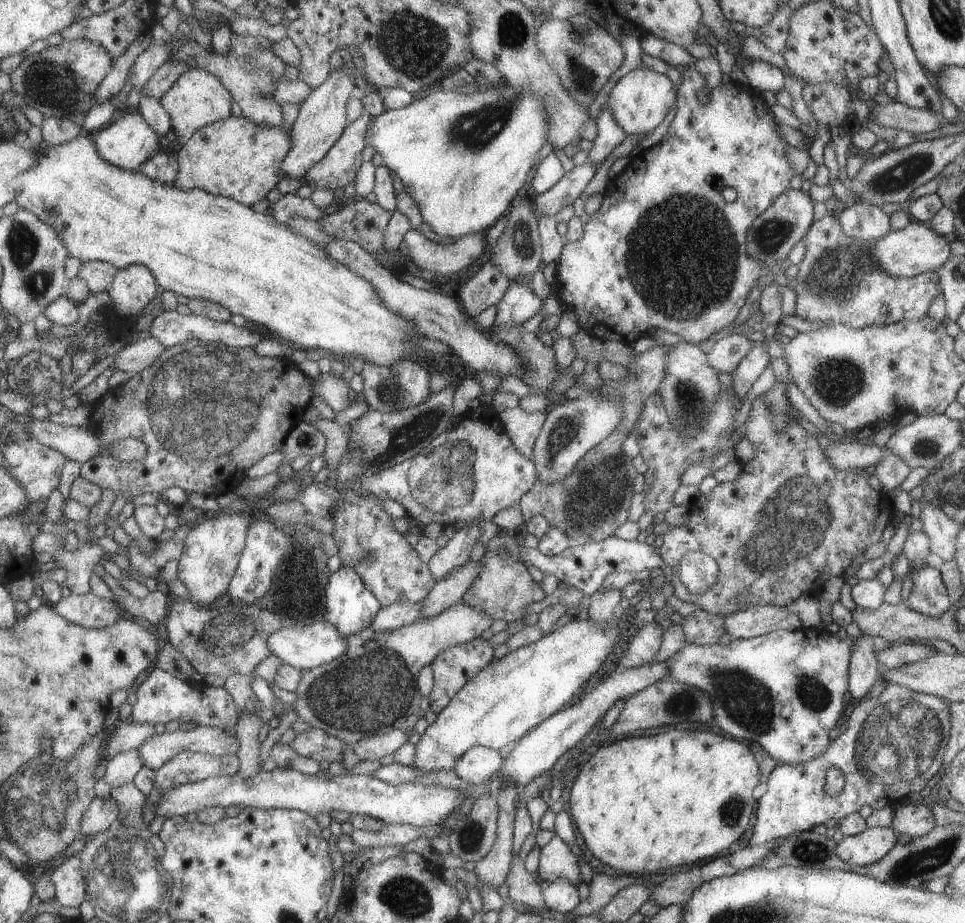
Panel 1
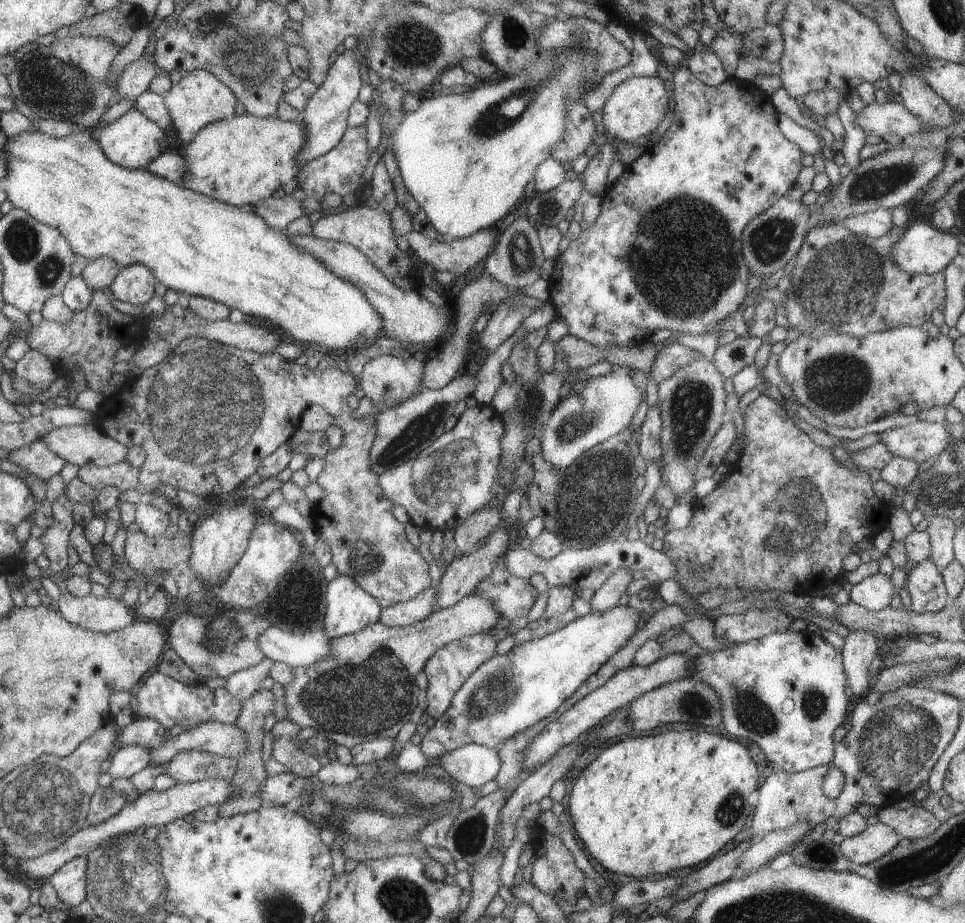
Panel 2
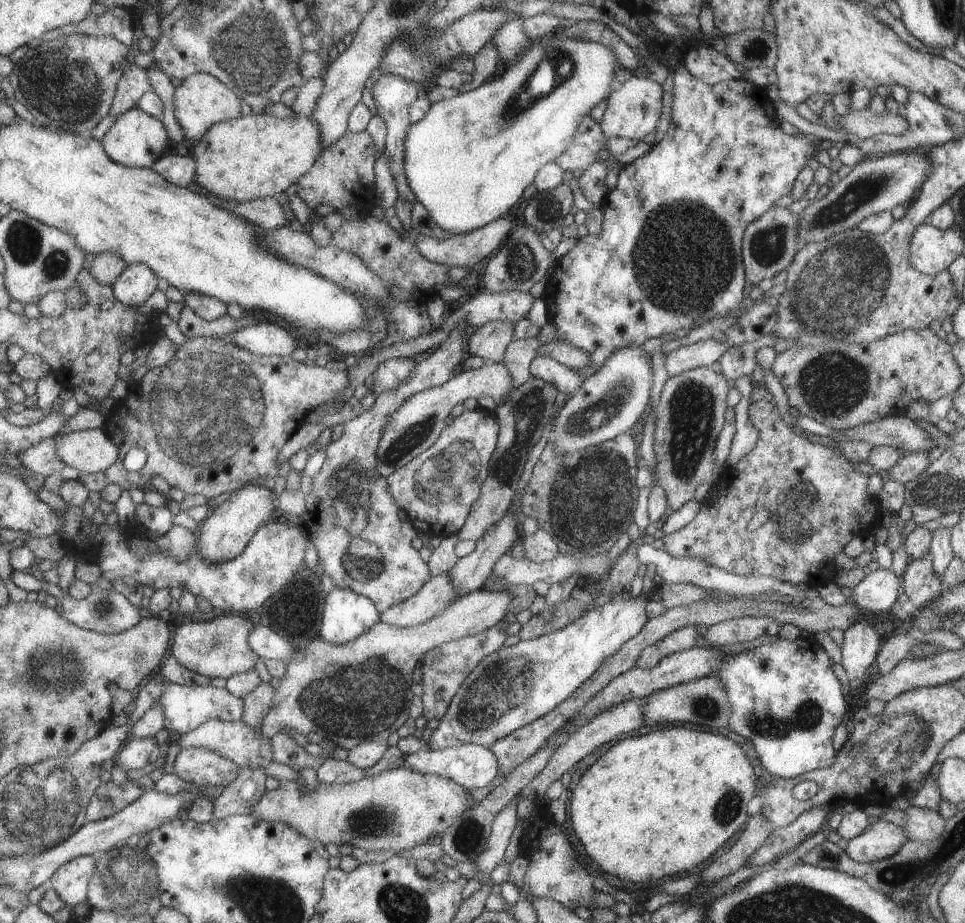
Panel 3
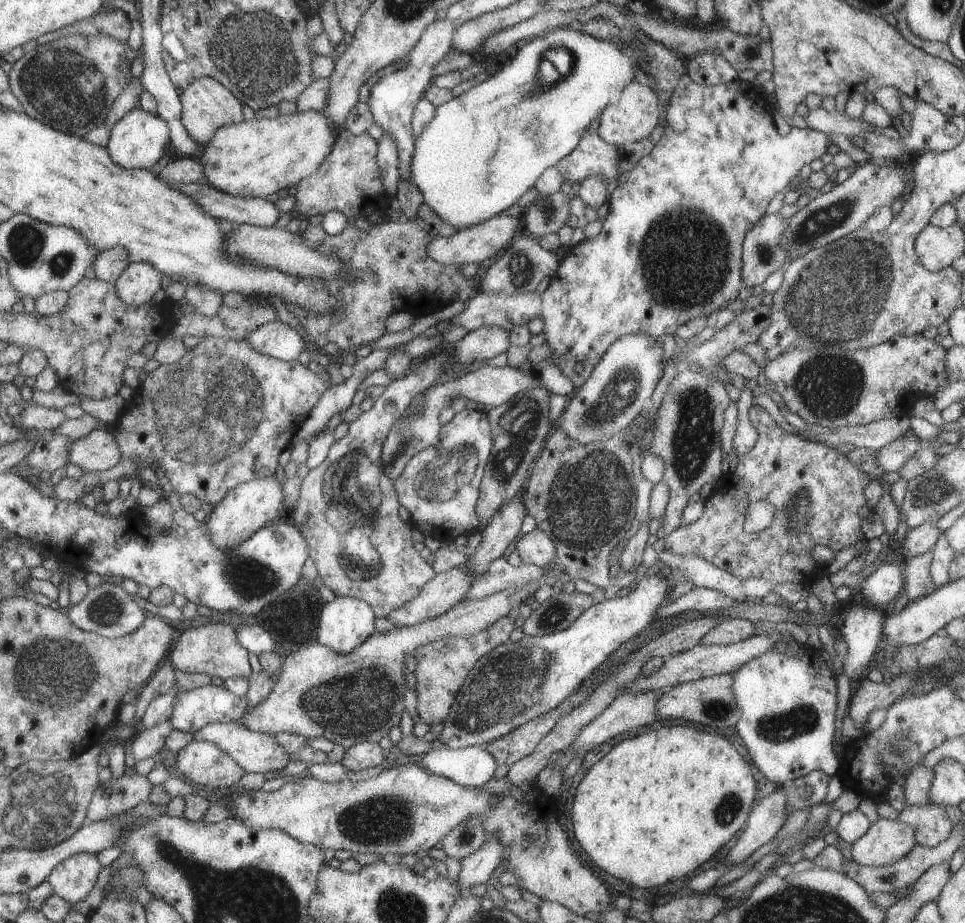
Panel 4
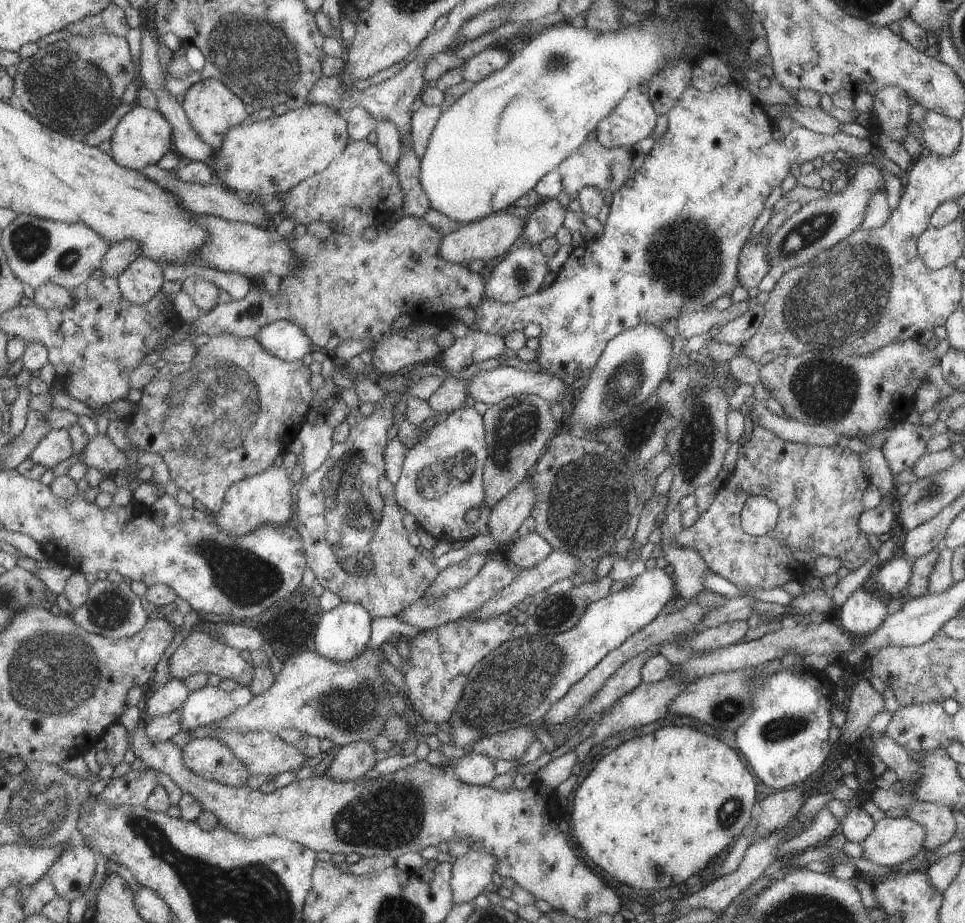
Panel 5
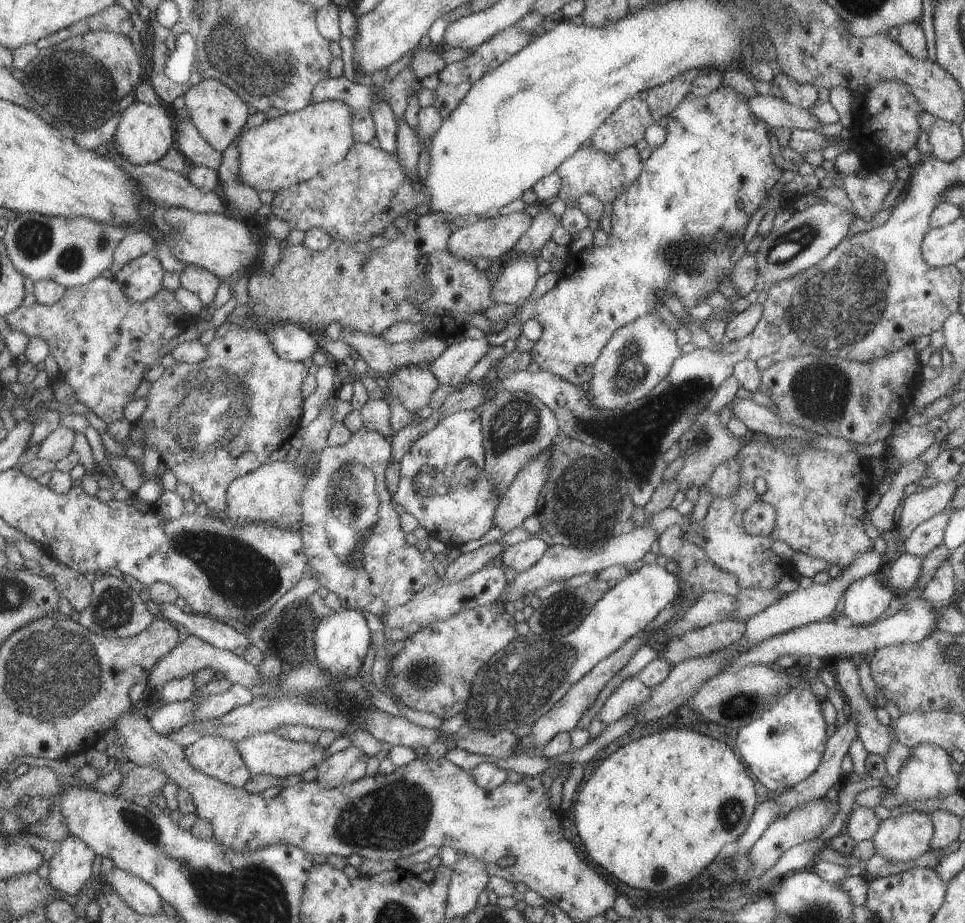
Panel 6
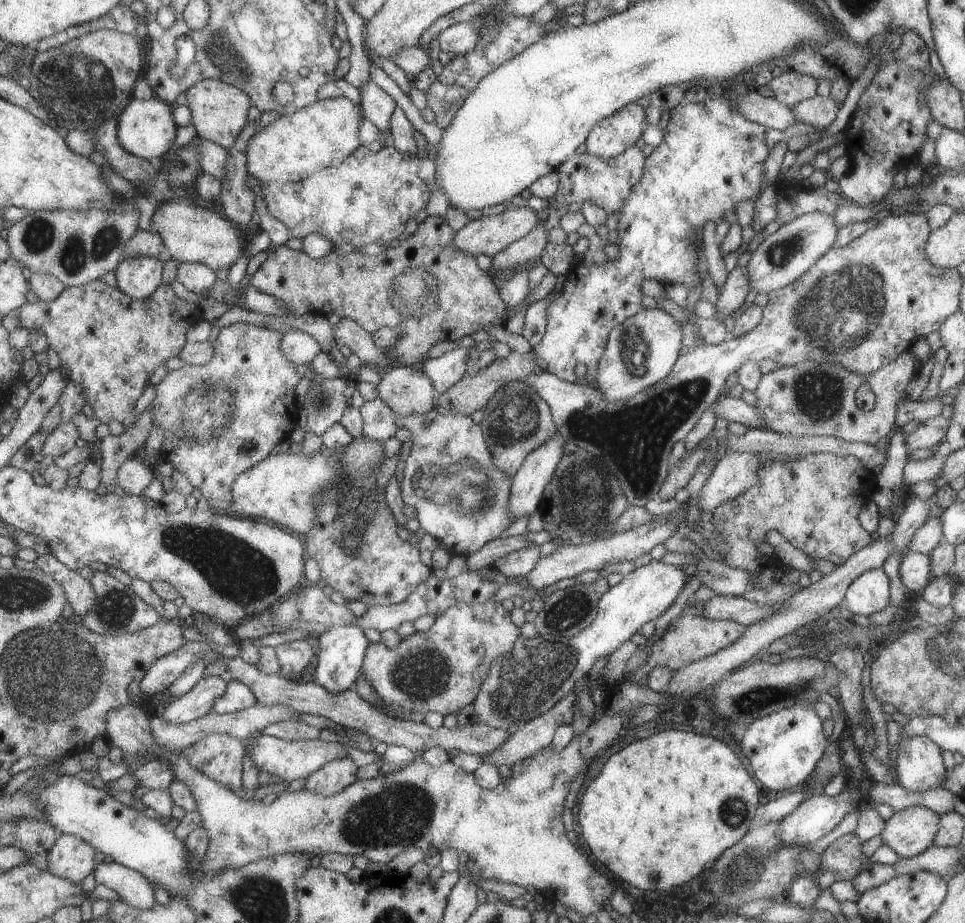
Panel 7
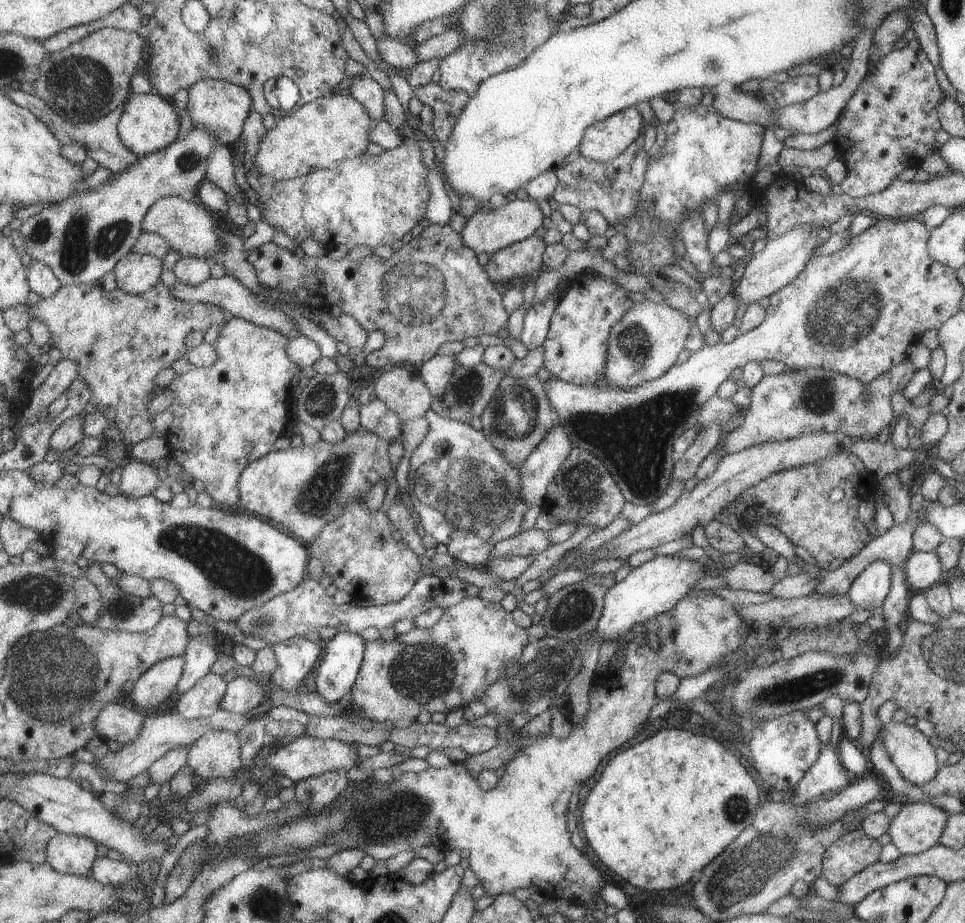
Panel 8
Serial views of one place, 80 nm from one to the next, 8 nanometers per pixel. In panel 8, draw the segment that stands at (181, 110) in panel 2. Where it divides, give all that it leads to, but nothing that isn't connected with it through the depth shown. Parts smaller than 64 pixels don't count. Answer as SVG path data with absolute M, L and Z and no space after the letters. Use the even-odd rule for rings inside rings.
M199 79L187 90L188 99L185 109L189 112L192 124L213 133L221 145L234 146L235 140L240 138L244 120L253 106L250 93L243 87L223 79Z

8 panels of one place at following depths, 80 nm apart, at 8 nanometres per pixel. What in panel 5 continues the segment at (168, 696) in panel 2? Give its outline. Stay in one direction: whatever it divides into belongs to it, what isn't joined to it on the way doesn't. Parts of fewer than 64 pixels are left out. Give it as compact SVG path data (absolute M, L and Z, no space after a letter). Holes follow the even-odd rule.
M206 684L203 688L189 693L180 706L180 728L189 732L220 721L252 698L252 692L241 685L237 685L232 691L223 692Z

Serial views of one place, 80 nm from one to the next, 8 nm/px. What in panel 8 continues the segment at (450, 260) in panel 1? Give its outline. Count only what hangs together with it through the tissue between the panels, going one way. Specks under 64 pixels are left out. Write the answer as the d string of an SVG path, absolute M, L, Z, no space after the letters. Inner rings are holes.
M514 199L505 201L503 205L483 213L479 207L469 218L466 218L465 226L461 229L462 243L473 252L486 252L488 255L526 239L534 234L541 226L543 216L539 206L531 199Z

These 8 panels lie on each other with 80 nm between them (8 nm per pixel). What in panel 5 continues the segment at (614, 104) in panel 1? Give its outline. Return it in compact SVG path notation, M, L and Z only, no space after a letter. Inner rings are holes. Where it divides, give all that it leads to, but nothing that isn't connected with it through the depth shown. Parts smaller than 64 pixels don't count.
M631 89L622 97L621 102L606 118L599 122L596 131L596 140L605 148L633 147L635 143L652 134L655 126L655 108L646 94L637 89Z

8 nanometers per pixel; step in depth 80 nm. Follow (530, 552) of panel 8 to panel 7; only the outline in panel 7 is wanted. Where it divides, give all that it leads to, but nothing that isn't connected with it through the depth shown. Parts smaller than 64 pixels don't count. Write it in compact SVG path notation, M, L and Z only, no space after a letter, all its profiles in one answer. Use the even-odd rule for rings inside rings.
M522 535L499 537L497 540L490 540L489 543L485 543L477 552L465 556L466 569L467 571L491 569L498 558L510 552L531 546L535 546L535 544L527 541Z

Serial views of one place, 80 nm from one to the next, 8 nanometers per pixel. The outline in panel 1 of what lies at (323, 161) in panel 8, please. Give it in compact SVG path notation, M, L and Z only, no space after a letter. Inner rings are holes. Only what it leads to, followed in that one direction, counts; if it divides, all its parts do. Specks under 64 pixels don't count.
M243 114L231 115L226 119L203 125L187 139L185 145L181 146L177 155L178 169L173 185L184 191L201 189L217 197L233 199L239 204L250 207L263 197L269 197L275 189L275 184L283 177L278 166L285 158L286 152L290 150L290 132L284 128L285 125L270 127L257 124Z

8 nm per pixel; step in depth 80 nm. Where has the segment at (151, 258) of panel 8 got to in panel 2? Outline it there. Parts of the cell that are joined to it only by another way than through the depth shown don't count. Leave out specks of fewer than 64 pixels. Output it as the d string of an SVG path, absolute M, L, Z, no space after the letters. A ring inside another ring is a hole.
M136 263L123 268L111 287L114 297L135 306L147 304L155 296L158 279L145 264Z

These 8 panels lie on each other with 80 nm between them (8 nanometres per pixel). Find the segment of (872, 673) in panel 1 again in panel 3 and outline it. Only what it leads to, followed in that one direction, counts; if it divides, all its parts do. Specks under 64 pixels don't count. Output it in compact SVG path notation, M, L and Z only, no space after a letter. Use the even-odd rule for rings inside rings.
M853 622L843 631L840 664L845 669L851 689L867 682L866 671L878 656L879 640L875 628L868 622Z

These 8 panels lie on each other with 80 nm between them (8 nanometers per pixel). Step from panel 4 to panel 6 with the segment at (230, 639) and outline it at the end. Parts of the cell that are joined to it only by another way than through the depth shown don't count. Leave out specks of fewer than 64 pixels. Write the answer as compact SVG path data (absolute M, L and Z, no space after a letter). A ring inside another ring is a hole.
M187 635L165 658L162 658L152 670L149 682L145 684L148 689L158 691L171 680L184 677L186 674L197 672L199 669L209 667L215 672L221 672L230 683L244 686L253 696L269 696L273 694L271 682L263 682L256 667L249 664L242 656L235 655L232 651L216 649L214 646L203 642L200 638Z

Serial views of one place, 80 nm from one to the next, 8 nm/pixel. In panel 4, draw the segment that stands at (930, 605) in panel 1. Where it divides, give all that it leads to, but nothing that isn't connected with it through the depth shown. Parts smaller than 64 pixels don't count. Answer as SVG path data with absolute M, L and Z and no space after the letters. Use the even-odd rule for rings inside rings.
M931 551L911 558L902 565L903 589L907 602L915 602L927 594L931 594L937 588L929 573L931 563Z

